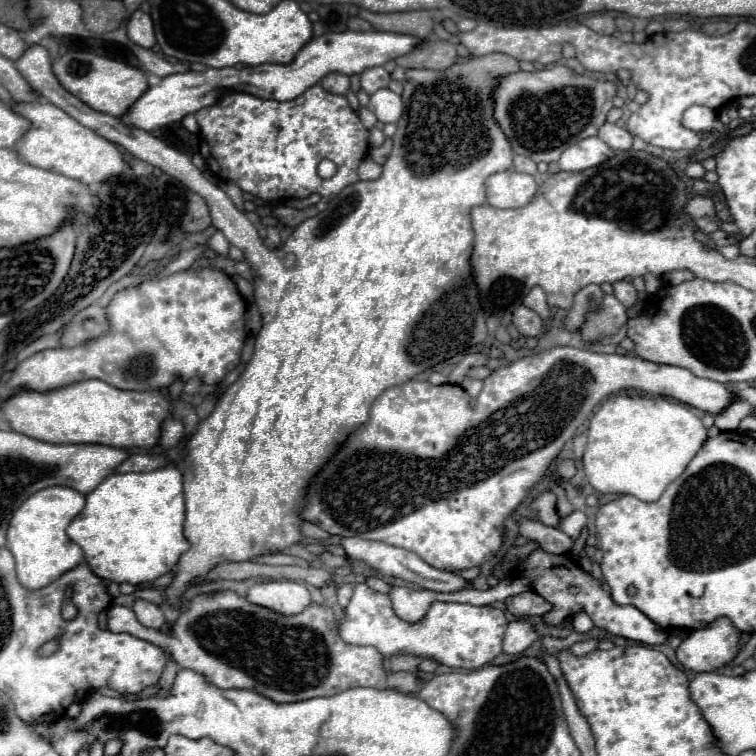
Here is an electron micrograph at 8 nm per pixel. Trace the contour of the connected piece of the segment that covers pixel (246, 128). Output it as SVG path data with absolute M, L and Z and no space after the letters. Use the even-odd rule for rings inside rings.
M320 84L308 88L302 96L294 98L294 100L288 100L288 102L278 102L278 100L262 100L258 96L252 96L252 94L242 94L242 92L232 92L232 94L224 94L224 98L214 104L214 106L208 106L204 110L198 110L196 114L196 120L198 120L198 126L200 126L200 136L202 136L202 142L200 142L200 154L202 158L206 160L208 168L222 180L230 180L230 182L236 182L244 192L252 194L252 196L258 196L258 198L264 198L264 200L280 200L280 198L306 198L314 192L318 192L320 196L324 198L334 198L342 188L346 188L348 184L354 184L358 182L358 166L360 162L364 160L364 156L368 154L368 130L364 128L364 124L360 122L358 114L348 106L348 100L346 96L340 96L340 94L328 94L326 90L322 90ZM320 160L332 160L336 166L338 166L338 172L330 178L330 180L322 180L316 172Z

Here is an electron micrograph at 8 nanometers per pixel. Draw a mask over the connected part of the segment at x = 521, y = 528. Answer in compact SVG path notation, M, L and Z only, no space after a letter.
M522 518L518 522L518 532L522 536L526 536L528 540L538 542L546 552L550 554L566 554L572 550L574 540L564 534L560 528L552 528L542 524L540 520L530 520L530 518Z

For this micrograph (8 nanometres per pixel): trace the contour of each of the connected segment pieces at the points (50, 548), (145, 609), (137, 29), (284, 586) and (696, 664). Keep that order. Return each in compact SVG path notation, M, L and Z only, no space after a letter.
M50 486L38 490L14 512L6 540L8 550L14 554L14 570L18 582L28 590L38 590L60 578L60 574L72 570L82 562L82 550L68 536L66 528L72 518L84 508L84 496L72 488Z
M136 600L134 604L134 612L136 612L136 618L142 626L146 628L154 628L154 630L160 630L164 624L166 624L166 618L160 610L160 606L152 604L152 602L146 602L146 600Z
M136 10L128 22L128 38L142 46L142 48L152 48L156 44L156 36L152 30L152 18L150 14Z
M258 582L248 590L246 600L282 616L296 616L310 606L310 592L302 582Z
M718 618L706 628L694 630L678 648L678 662L696 674L700 672L716 672L730 664L740 652L738 646L740 632L726 622L726 618Z

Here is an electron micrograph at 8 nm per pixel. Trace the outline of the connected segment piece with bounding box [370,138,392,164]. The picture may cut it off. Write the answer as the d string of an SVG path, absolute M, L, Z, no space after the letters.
M388 138L382 146L370 150L370 158L372 158L374 162L378 162L378 164L384 164L386 158L388 158L388 154L390 154L390 150L392 150L392 140Z

